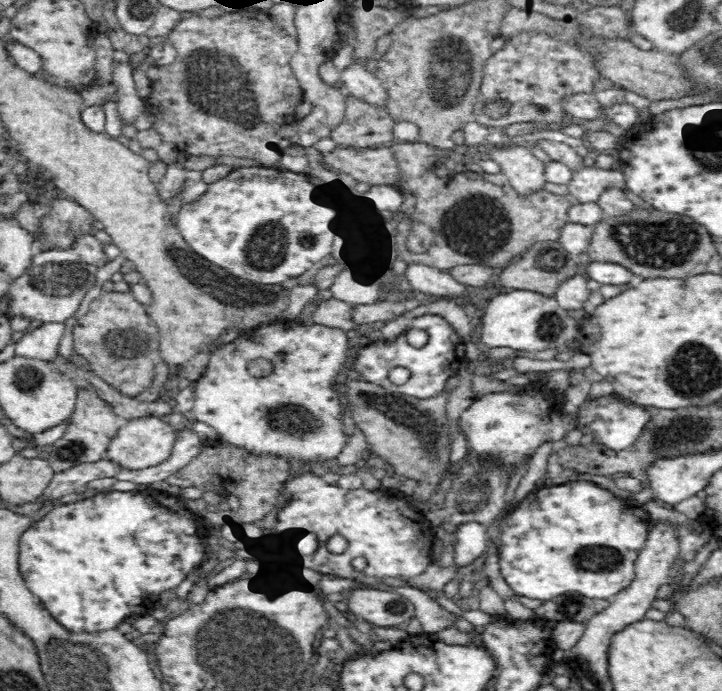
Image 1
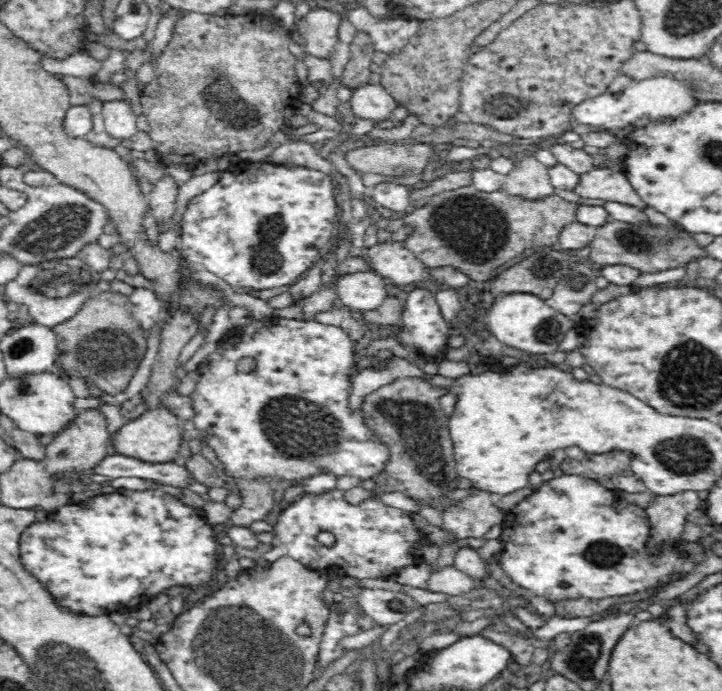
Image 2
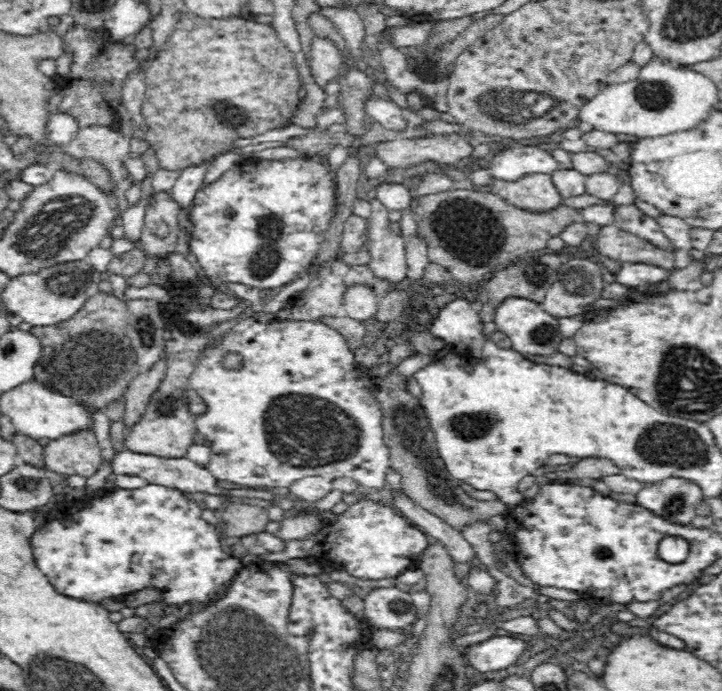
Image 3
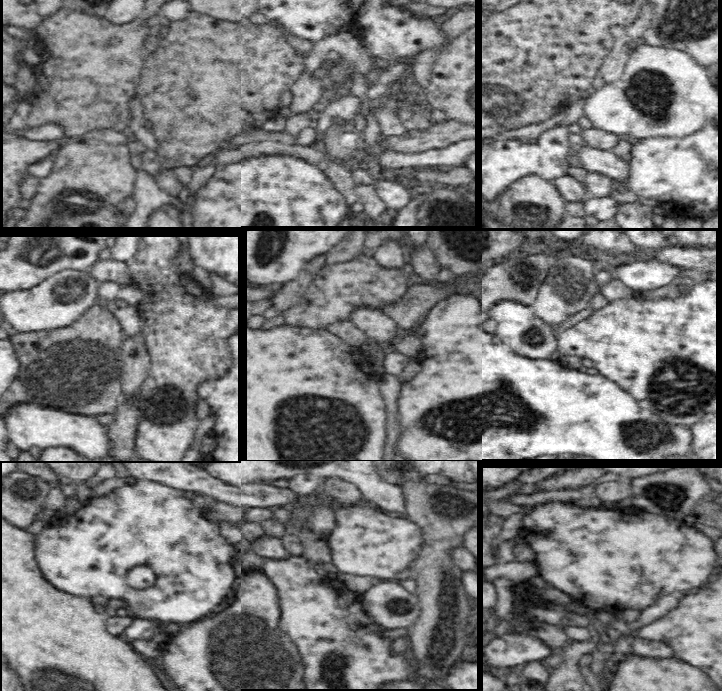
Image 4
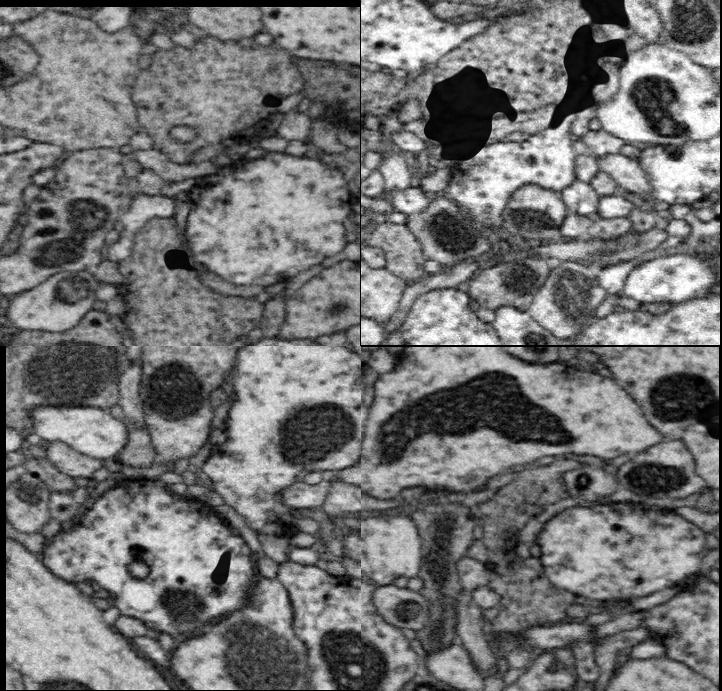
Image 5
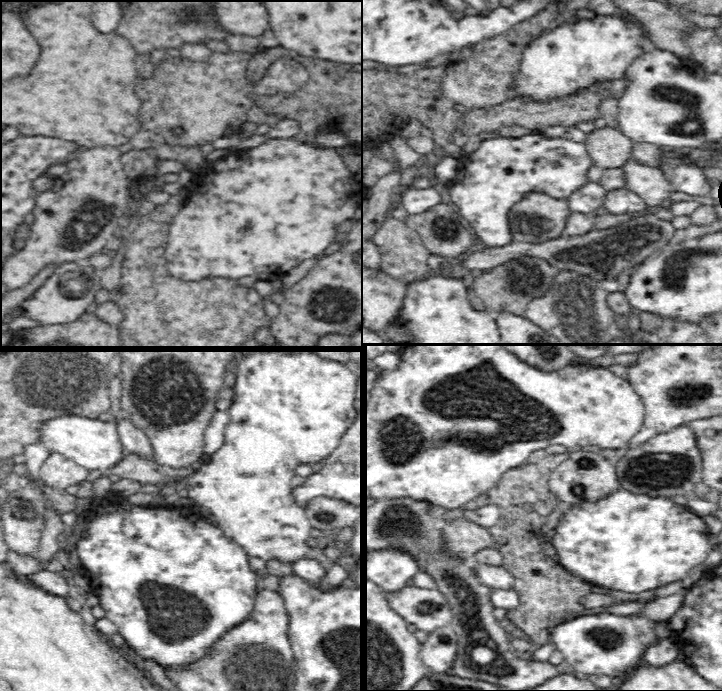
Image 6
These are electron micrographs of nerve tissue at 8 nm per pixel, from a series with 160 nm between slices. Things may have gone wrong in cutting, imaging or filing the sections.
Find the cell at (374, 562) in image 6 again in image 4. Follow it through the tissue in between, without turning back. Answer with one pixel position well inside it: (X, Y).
(367, 542)

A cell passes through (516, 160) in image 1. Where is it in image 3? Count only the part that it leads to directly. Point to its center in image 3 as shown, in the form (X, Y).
(537, 195)

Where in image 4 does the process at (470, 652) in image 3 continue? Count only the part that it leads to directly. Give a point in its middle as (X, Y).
(509, 651)

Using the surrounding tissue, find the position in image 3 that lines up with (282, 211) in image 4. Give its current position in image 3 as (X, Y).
(288, 216)

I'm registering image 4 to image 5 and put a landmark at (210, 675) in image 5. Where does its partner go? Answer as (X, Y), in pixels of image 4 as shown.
(205, 678)

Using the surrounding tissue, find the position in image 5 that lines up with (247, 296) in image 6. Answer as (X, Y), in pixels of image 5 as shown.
(244, 301)

